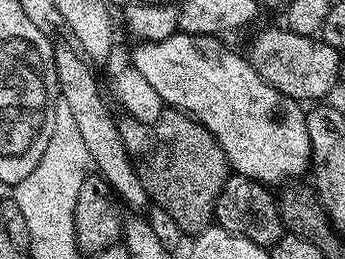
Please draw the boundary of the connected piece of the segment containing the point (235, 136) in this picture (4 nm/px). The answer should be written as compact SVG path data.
M180 31L162 41L143 41L136 46L138 49L133 53L131 69L147 78L147 83L151 83L159 99L163 99L170 110L186 113L188 117L193 117L200 125L207 127L207 131L211 131L223 155L229 160L233 173L270 187L304 178L301 176L310 172L313 152L311 139L307 135L306 110L302 102L271 87L271 83L264 81L255 67L250 65L248 56L241 54L240 57L239 54L232 53L221 41L224 40Z

